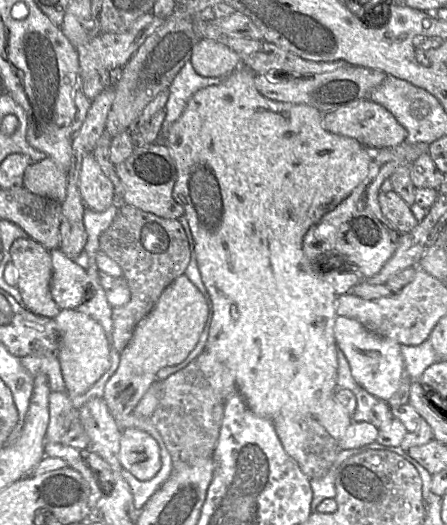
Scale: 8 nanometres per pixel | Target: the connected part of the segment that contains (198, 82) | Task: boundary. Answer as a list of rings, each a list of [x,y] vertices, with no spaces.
[[[188,60],[170,84],[169,97],[165,105],[165,119],[159,140],[165,143],[167,131],[182,115],[189,99],[200,89],[216,85],[224,78],[204,77],[199,75],[191,60]]]

